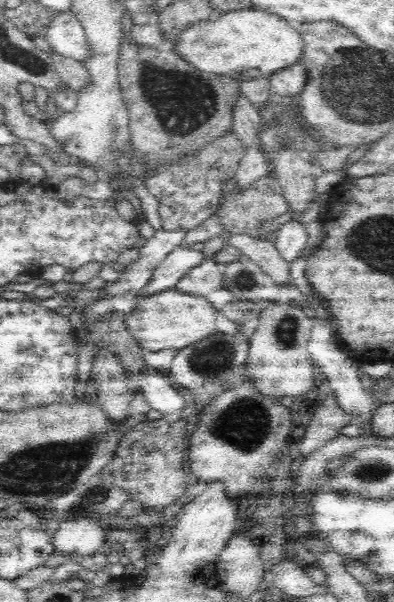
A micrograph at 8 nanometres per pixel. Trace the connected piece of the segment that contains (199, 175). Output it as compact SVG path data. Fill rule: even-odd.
M233 129L223 133L205 145L199 153L189 153L185 161L163 165L155 175L143 180L149 193L159 201L159 217L163 231L189 231L201 225L215 211L219 210L222 198L222 185L236 173L241 158L245 155L244 145L241 145Z

